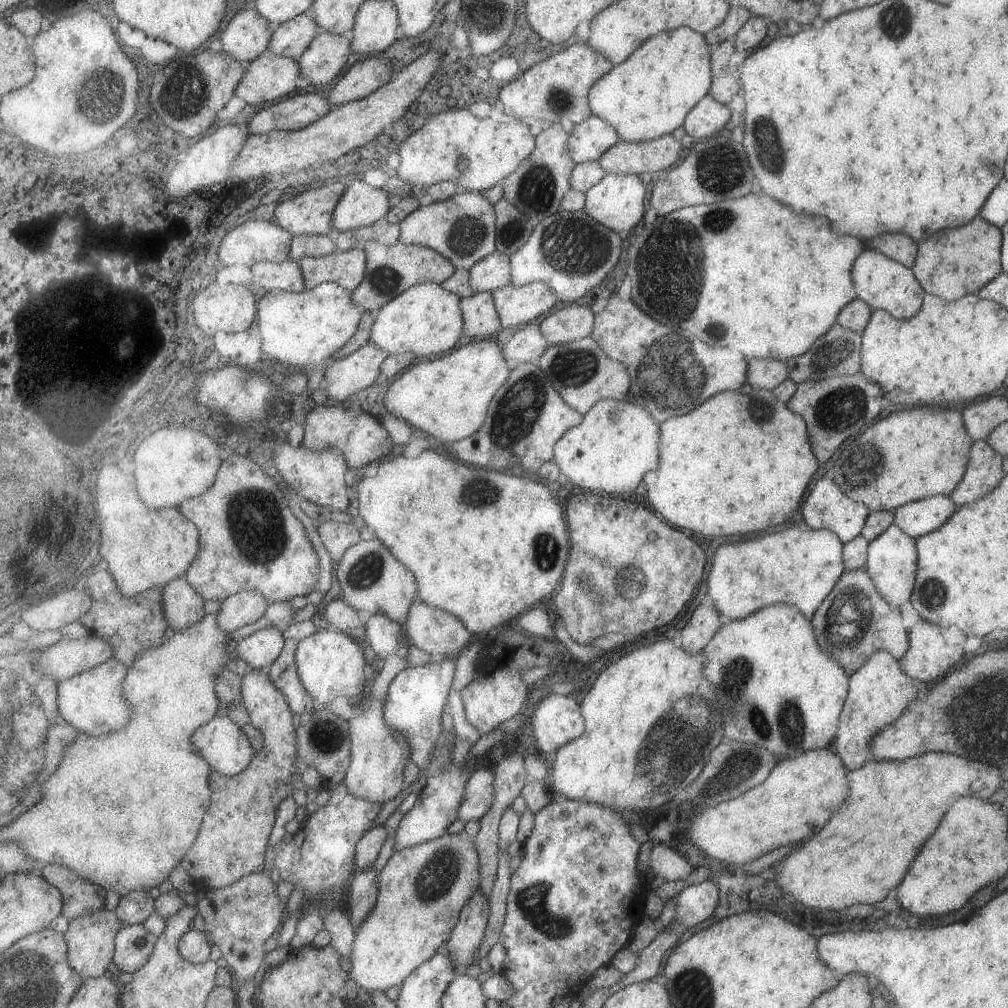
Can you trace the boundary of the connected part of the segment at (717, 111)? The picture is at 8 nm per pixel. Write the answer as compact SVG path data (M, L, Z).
M710 93L703 96L698 104L687 114L683 127L686 134L694 140L708 138L712 134L725 132L726 124L730 123L730 109L718 102Z

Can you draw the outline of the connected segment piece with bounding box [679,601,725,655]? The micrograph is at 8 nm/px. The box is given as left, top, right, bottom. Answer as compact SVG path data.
M702 602L702 606L696 608L692 618L679 632L682 638L680 648L693 655L703 652L704 647L714 638L715 632L724 621L712 603Z

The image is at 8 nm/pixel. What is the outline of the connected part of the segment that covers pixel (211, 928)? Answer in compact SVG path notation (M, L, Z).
M270 872L252 873L236 884L223 889L198 889L199 912L207 920L207 932L212 941L223 951L228 966L235 972L238 984L254 978L264 966L267 944L270 939L285 928L287 907L284 906L278 885Z

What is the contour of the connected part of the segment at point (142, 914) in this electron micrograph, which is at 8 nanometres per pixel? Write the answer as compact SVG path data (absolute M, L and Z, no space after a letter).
M149 890L134 891L122 896L116 911L126 926L139 925L157 911L157 899L152 898Z

